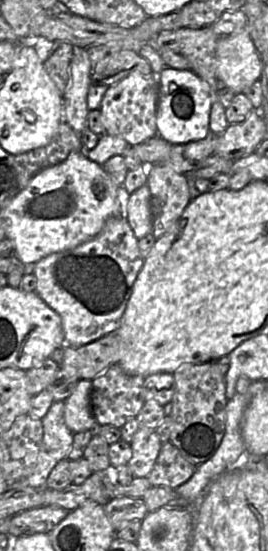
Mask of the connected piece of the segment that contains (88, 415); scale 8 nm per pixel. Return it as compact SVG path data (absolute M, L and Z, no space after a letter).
M82 379L65 400L64 420L73 432L93 431L99 426L91 407L92 380Z

